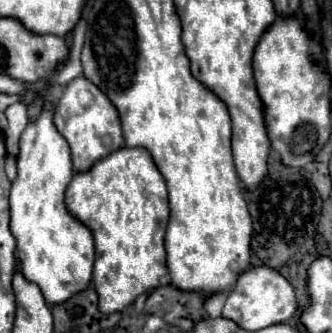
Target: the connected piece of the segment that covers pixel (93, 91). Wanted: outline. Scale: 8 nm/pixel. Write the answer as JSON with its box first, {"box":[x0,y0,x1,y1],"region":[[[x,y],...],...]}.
{"box":[55,75,125,171],"region":[[[85,75],[75,77],[63,91],[61,101],[55,109],[55,125],[59,133],[69,141],[73,165],[77,171],[87,171],[99,157],[109,155],[111,151],[117,151],[125,145],[123,133],[121,133],[121,121],[115,105],[109,101],[109,97]]]}

